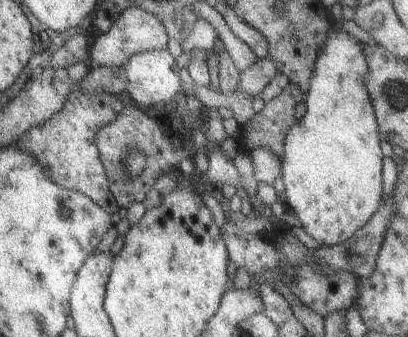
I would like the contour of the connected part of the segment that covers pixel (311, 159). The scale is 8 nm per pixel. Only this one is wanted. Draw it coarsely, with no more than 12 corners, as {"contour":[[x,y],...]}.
{"contour":[[329,29],[282,140],[282,200],[321,245],[381,199],[360,44]]}

